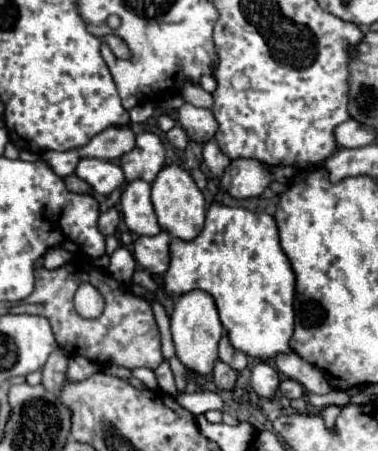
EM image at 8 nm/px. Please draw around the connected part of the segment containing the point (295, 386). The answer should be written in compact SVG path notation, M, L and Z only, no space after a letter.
M283 379L279 385L279 393L287 399L297 399L303 395L303 387L301 387L301 383L297 383L293 379Z

